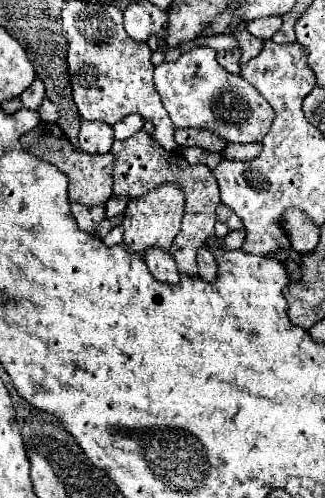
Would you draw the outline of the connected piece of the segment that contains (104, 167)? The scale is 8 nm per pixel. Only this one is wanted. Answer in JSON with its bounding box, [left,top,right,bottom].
[21,124,115,206]

